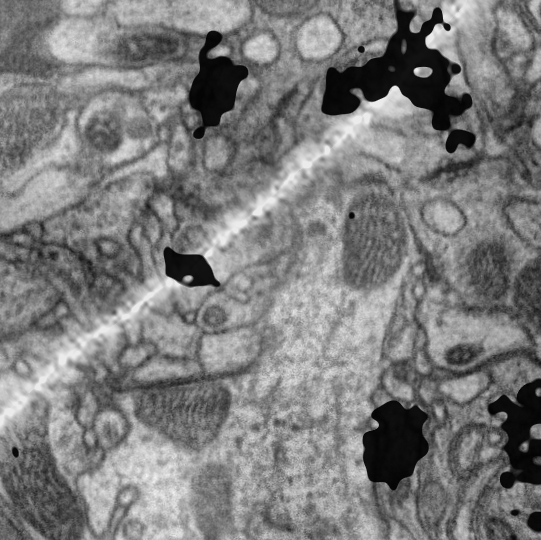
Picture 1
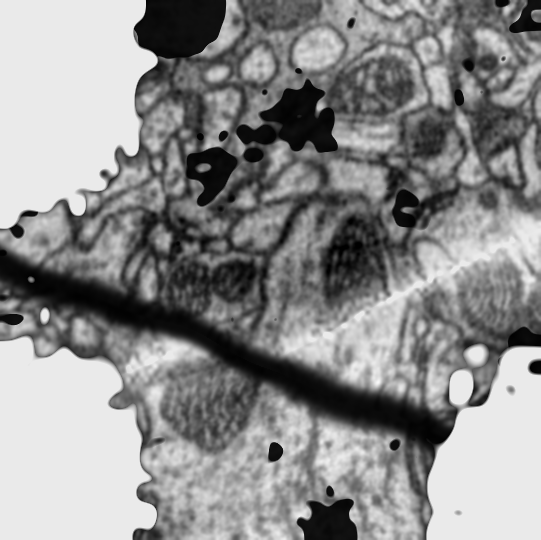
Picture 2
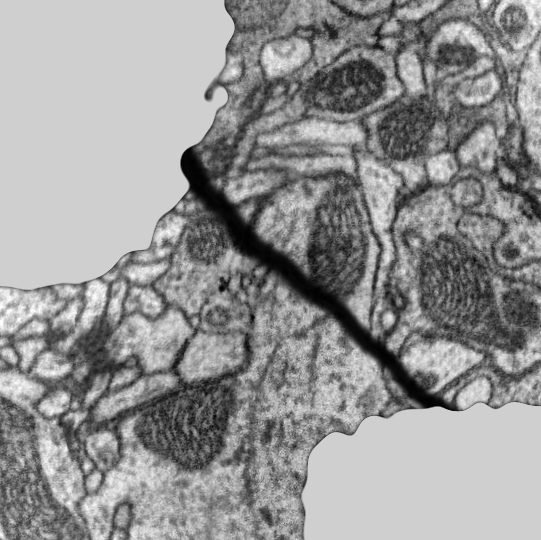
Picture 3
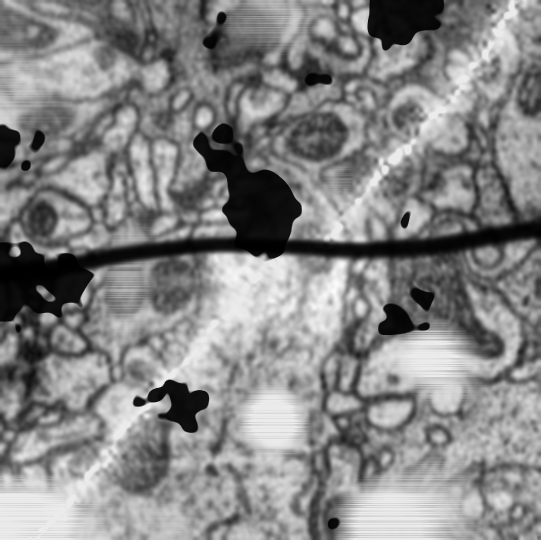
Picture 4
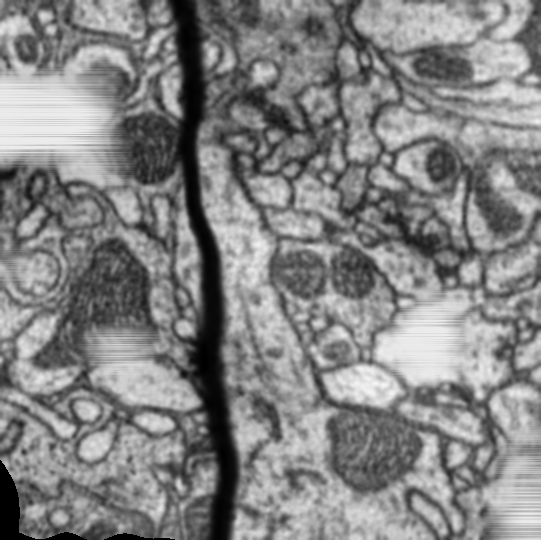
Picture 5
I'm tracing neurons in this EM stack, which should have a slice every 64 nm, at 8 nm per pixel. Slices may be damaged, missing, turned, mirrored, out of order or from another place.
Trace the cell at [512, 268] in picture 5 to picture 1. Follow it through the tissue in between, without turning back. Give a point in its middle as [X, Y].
[63, 270]

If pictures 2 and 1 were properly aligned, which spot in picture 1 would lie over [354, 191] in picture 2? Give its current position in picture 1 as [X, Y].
[370, 153]

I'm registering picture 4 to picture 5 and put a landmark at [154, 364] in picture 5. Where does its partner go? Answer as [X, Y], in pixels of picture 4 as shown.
[387, 346]

